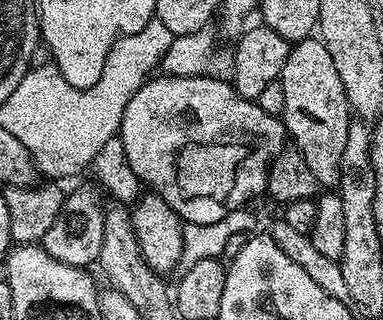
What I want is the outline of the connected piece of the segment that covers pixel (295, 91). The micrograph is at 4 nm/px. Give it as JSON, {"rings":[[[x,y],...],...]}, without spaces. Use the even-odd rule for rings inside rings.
{"rings":[[[321,39],[297,41],[290,49],[288,62],[284,62],[280,79],[284,86],[281,119],[292,137],[293,147],[298,149],[304,162],[308,162],[308,170],[316,174],[319,185],[337,185],[342,173],[344,146],[348,146],[352,109],[346,97],[344,82],[340,82],[340,74],[336,74],[332,54],[328,54]]]}

